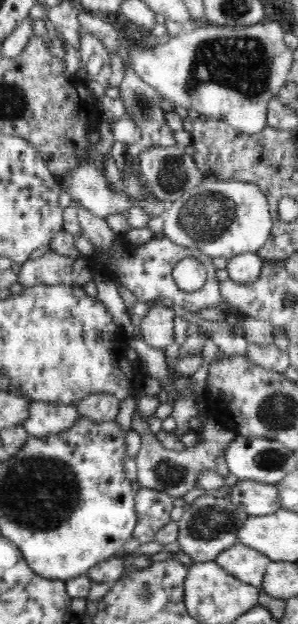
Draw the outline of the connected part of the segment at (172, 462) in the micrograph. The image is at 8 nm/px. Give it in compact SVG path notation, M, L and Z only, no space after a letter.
M137 412L132 415L132 431L141 436L141 450L136 457L138 468L138 481L142 487L167 493L171 498L183 497L189 491L197 487L196 481L199 475L207 469L214 470L216 458L220 453L226 453L229 443L237 437L237 433L222 426L214 418L206 417L203 420L203 429L199 432L201 441L191 448L181 448L180 451L166 449L151 433L148 421L141 418Z

